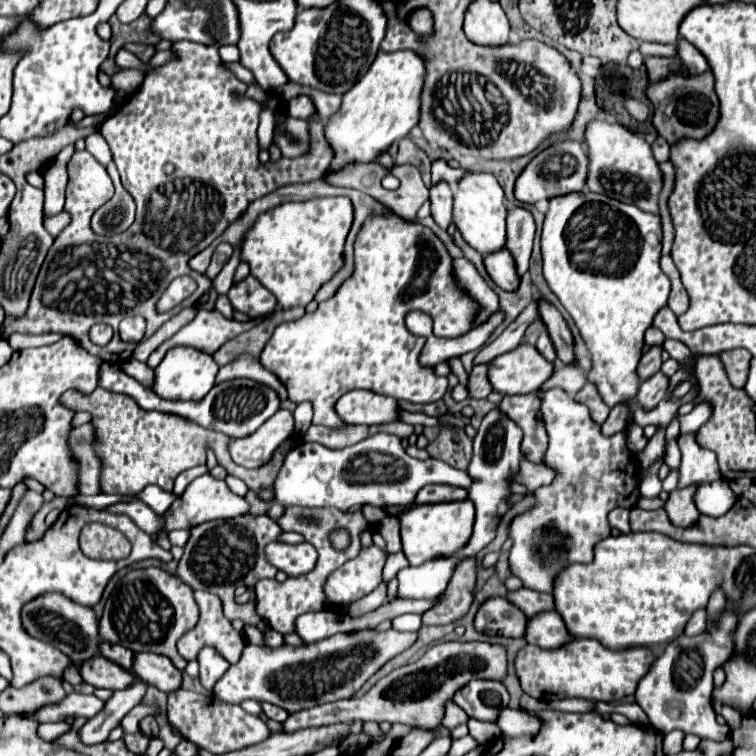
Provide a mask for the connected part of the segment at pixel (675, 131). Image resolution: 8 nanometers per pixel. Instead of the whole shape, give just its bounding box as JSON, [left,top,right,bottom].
[646,72,720,144]

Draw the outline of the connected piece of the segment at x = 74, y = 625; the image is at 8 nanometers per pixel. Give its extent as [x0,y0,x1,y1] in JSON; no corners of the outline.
[22,594,100,662]

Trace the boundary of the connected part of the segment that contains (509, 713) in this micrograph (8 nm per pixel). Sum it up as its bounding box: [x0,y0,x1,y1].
[498,708,544,736]

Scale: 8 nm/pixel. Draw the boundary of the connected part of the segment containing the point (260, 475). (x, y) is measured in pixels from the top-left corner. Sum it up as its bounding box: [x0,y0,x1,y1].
[62,388,298,496]

